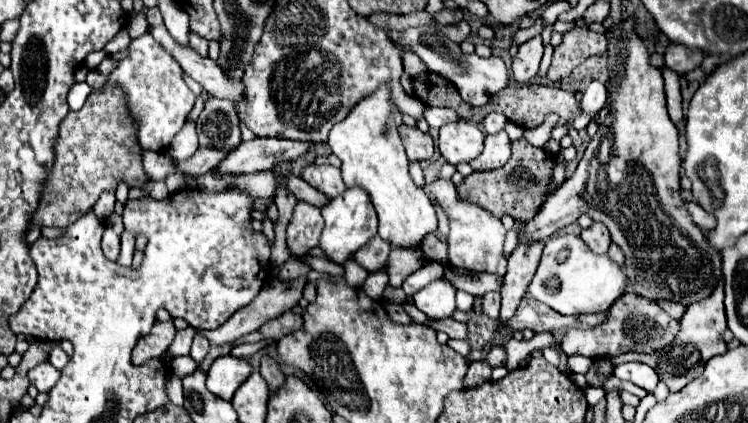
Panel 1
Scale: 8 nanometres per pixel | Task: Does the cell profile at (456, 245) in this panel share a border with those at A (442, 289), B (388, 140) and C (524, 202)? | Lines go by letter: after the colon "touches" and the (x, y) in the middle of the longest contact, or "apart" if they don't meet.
A: apart
B: touches (428, 195)
C: touches (475, 204)

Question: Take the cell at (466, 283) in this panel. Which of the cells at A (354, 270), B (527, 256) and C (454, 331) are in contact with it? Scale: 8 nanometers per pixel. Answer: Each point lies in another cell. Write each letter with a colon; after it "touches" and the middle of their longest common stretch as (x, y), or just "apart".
A: apart
B: touches (502, 284)
C: apart

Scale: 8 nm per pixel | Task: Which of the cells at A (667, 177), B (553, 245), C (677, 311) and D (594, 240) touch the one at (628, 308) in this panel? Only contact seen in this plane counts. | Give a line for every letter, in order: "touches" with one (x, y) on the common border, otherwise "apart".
A: touches (641, 296)
B: touches (617, 299)
C: touches (666, 312)
D: apart

